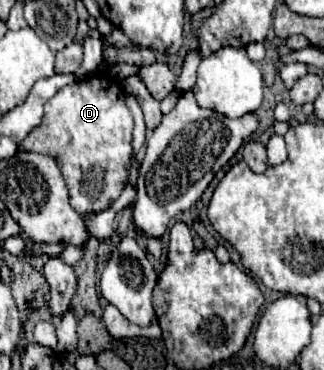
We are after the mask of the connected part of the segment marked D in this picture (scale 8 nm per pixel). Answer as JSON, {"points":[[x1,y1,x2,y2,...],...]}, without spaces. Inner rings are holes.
{"points":[[90,75,82,81,64,87,46,103,42,123,28,133,28,137,20,143,18,149,50,155,64,175,70,193,70,205,80,215,90,215,106,211,120,197,125,187,132,155,132,129,134,119,124,103,124,91,118,87,118,83,106,75]]}

